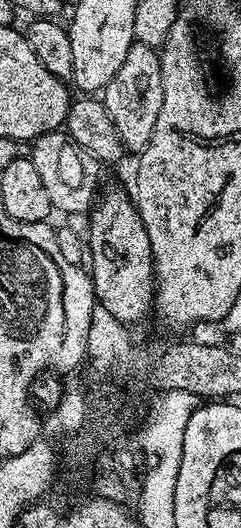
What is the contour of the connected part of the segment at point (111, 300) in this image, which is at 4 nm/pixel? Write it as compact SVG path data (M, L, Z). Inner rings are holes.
M110 188L95 199L89 213L88 273L94 281L94 298L112 313L113 317L129 326L136 326L151 314L155 303L156 277L154 251L148 242L148 230L140 218L131 193L122 188Z

